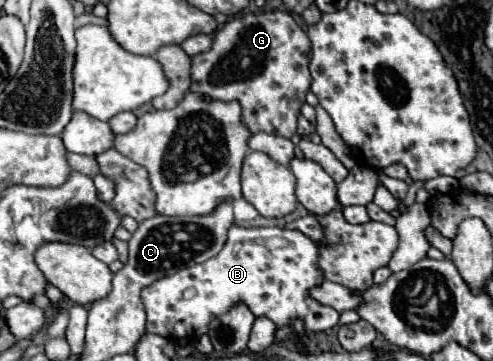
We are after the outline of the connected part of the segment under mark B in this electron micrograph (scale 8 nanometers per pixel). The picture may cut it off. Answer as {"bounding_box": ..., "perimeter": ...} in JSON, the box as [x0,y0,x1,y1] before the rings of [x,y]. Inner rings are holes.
{"bounding_box":[142,226,338,340],"perimeter":[[[232,226],[228,232],[228,242],[222,252],[202,264],[182,268],[180,272],[160,278],[142,290],[142,300],[146,308],[146,332],[160,334],[164,338],[190,338],[196,340],[206,334],[208,324],[214,316],[228,312],[236,302],[246,302],[256,316],[268,316],[276,326],[290,324],[294,318],[302,318],[306,332],[324,332],[338,324],[338,312],[330,306],[322,306],[308,296],[308,288],[320,284],[322,272],[316,266],[318,248],[300,230],[280,230],[280,228],[240,228]]]}

